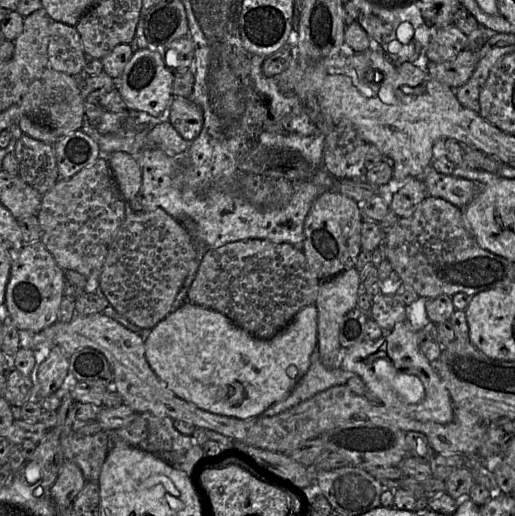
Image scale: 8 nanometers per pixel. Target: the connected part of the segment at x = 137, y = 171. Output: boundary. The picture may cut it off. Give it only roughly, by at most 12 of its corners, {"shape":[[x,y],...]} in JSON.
{"shape":[[125,152],[106,156],[123,198],[140,194],[142,168]]}

